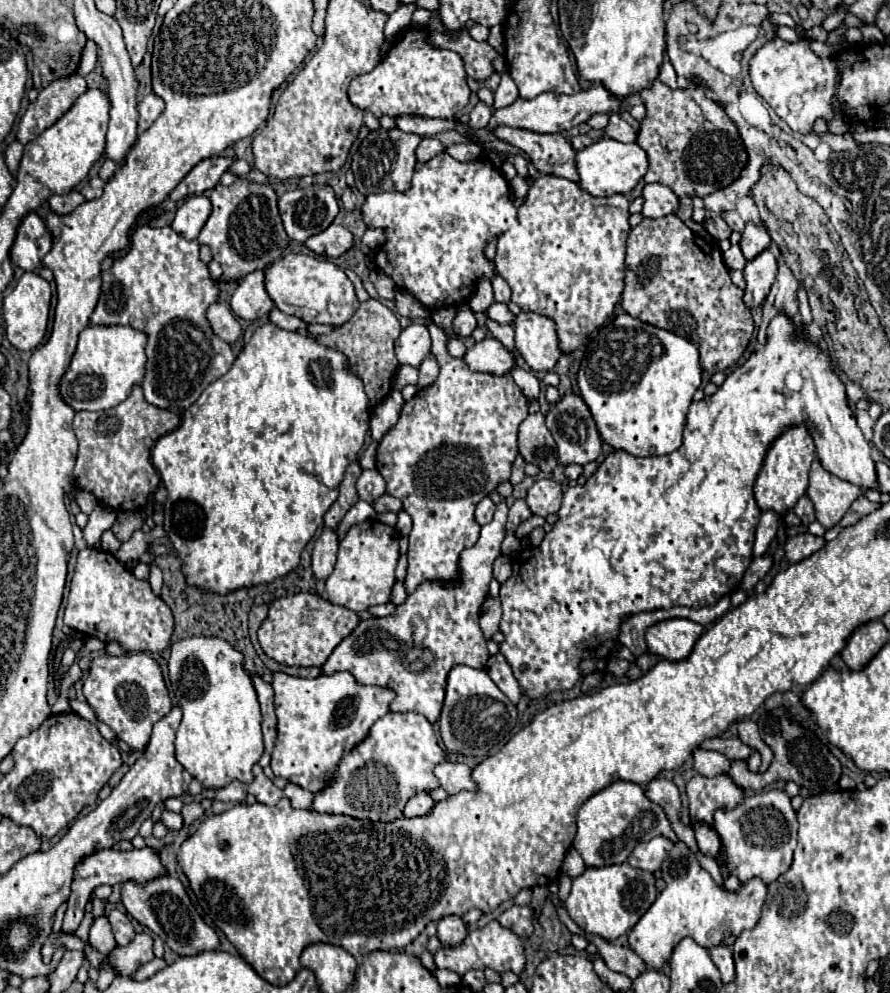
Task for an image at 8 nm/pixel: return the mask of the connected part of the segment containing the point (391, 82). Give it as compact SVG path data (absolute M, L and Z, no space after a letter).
M426 27L404 29L370 73L352 79L348 87L350 103L362 111L370 111L378 119L382 115L452 119L460 109L464 109L470 89L462 57L456 51L434 47L426 35L430 35Z

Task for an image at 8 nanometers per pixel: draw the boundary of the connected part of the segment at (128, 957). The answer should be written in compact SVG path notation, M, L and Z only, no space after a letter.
M148 933L134 935L134 939L126 945L120 947L116 945L108 955L109 965L120 976L130 976L136 973L140 965L146 965L148 961L154 959L152 951L152 937Z

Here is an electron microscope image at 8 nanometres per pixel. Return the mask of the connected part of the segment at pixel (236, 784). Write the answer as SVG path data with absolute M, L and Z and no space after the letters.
M232 781L228 787L212 791L212 789L204 789L202 795L206 799L220 799L220 801L244 801L246 799L246 785L240 781Z

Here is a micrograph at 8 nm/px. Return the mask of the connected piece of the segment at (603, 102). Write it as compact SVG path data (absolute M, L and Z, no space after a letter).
M592 85L586 91L574 93L574 95L556 95L556 93L542 93L534 99L522 99L518 97L514 103L508 107L496 109L488 121L488 131L494 131L496 127L512 127L512 129L526 129L534 133L558 133L572 129L584 121L588 121L594 113L614 113L622 111L628 99L614 99L602 85Z

